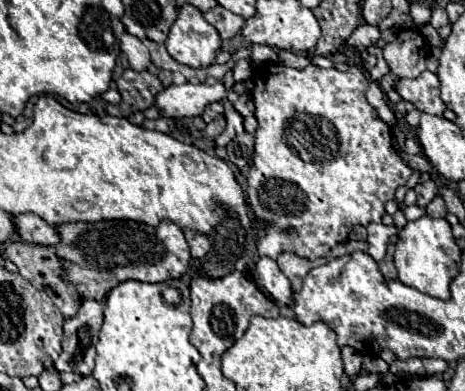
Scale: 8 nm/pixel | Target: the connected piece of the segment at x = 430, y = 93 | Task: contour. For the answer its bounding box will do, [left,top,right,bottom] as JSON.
[395,71,445,115]

